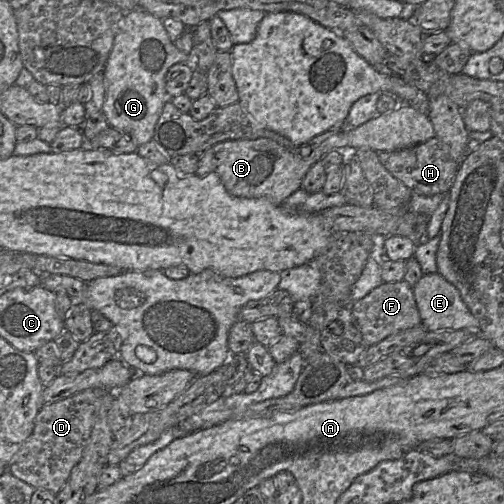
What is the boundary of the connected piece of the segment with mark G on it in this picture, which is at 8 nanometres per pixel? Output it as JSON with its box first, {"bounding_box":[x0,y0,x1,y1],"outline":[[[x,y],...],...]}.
{"bounding_box":[102,8,189,146],"outline":[[[136,8],[126,12],[120,28],[115,35],[113,46],[103,69],[105,100],[102,113],[109,126],[130,134],[134,142],[141,146],[153,139],[156,123],[162,113],[164,104],[171,100],[166,92],[166,73],[171,66],[189,61],[189,55],[180,51],[172,42],[160,18],[147,11]]]}

